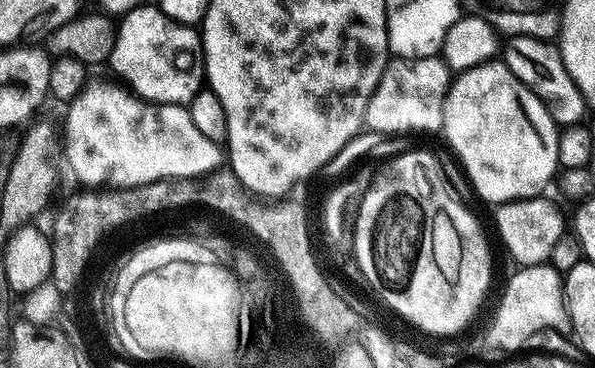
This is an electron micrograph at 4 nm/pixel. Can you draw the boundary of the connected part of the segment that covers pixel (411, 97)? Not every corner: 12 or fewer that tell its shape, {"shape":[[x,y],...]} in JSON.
{"shape":[[440,57],[386,62],[365,126],[441,128],[451,71]]}

